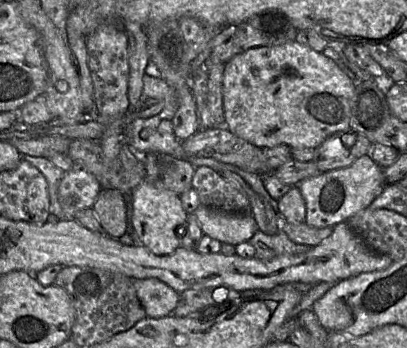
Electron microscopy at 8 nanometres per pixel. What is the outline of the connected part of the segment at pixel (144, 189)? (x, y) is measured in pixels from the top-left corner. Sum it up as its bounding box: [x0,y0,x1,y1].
[132,178,188,256]

